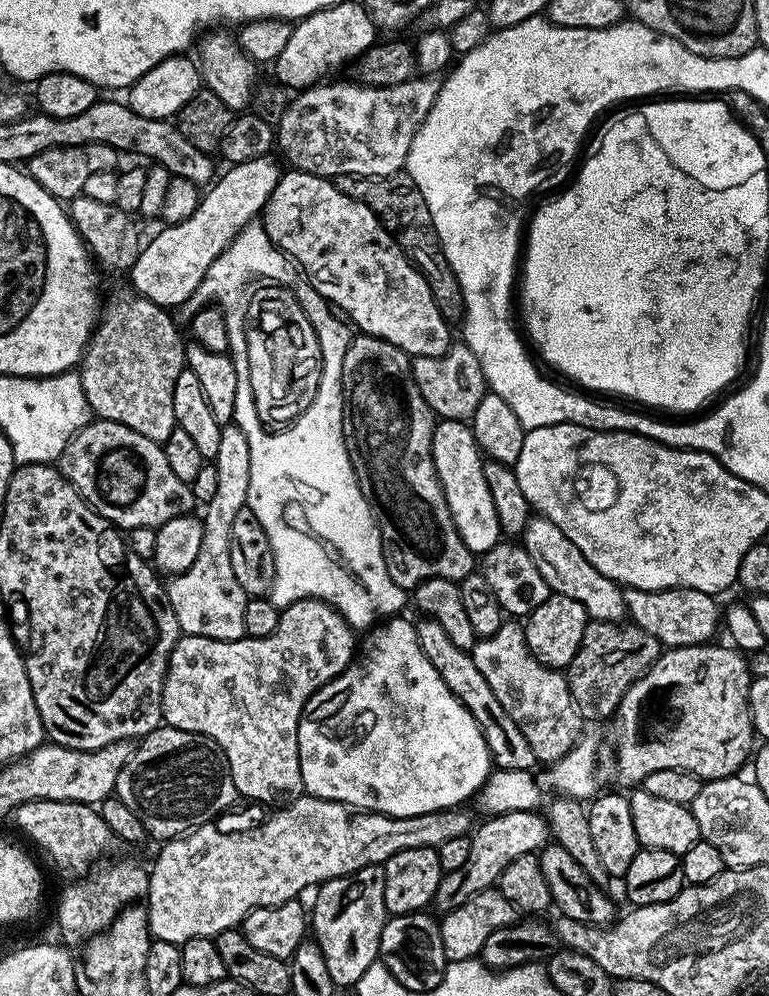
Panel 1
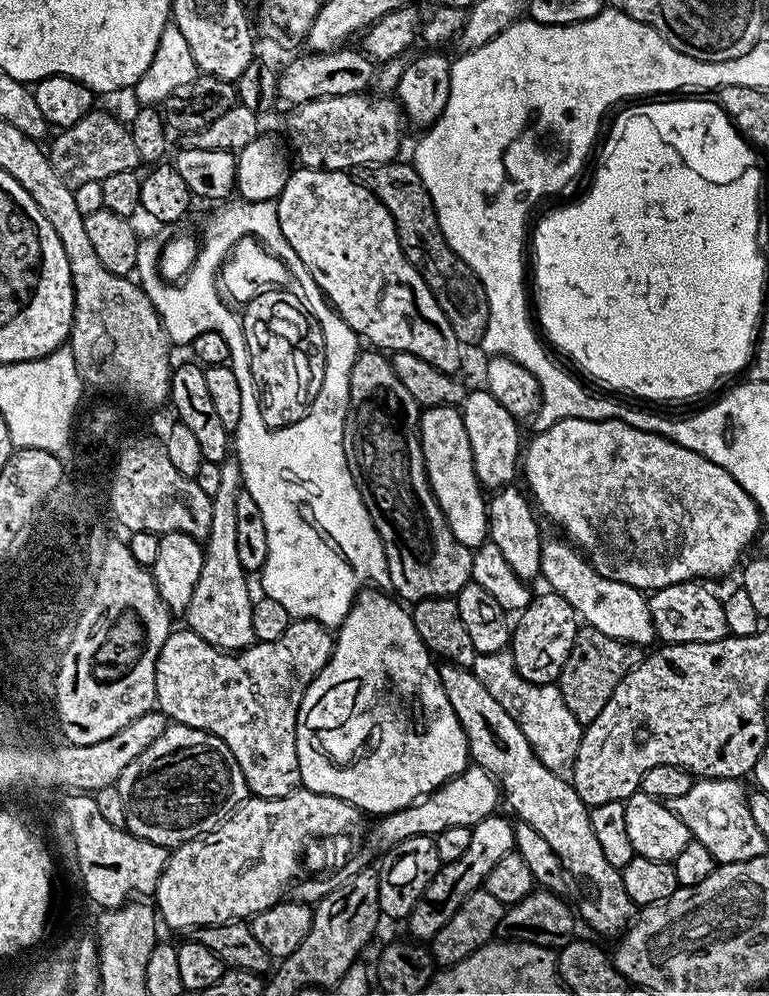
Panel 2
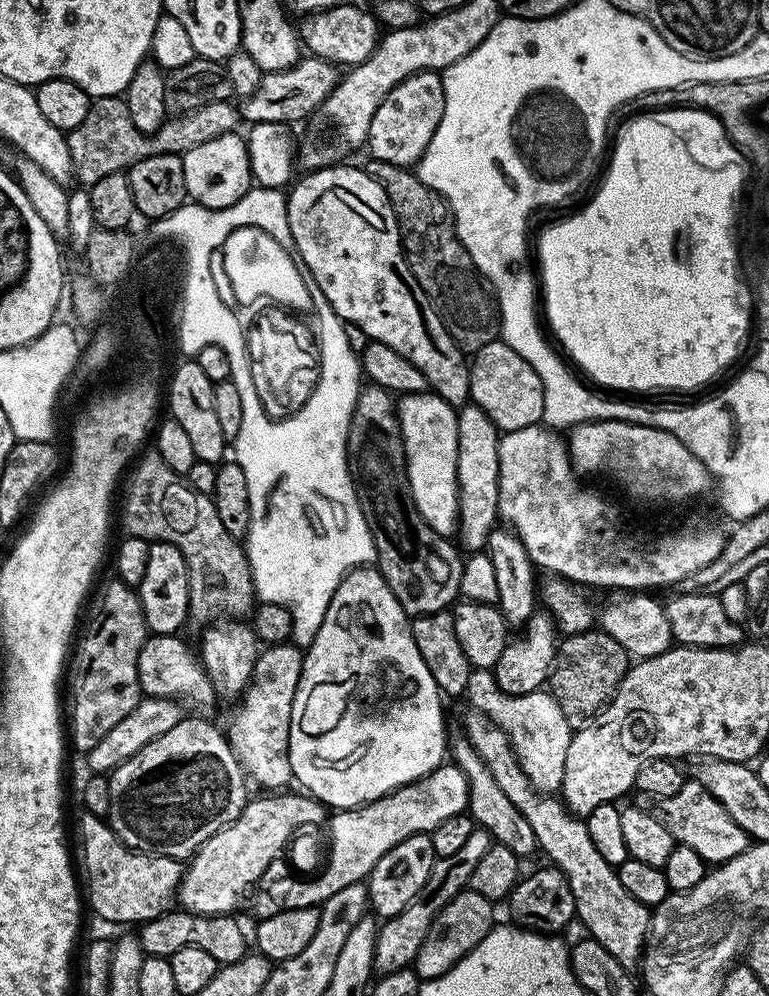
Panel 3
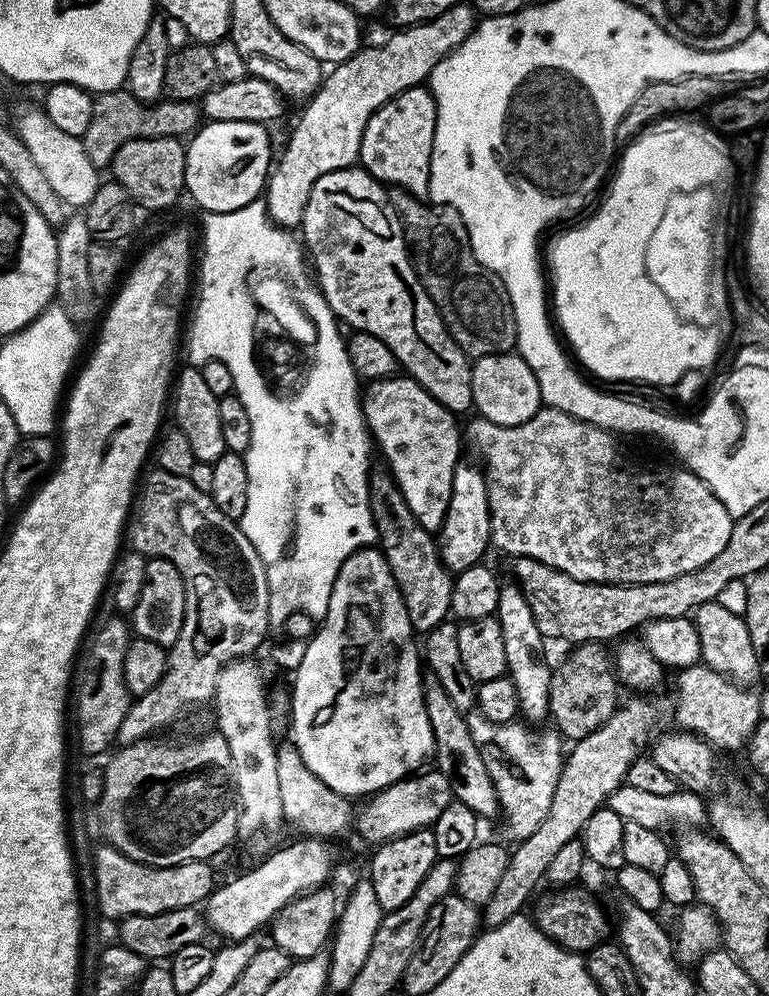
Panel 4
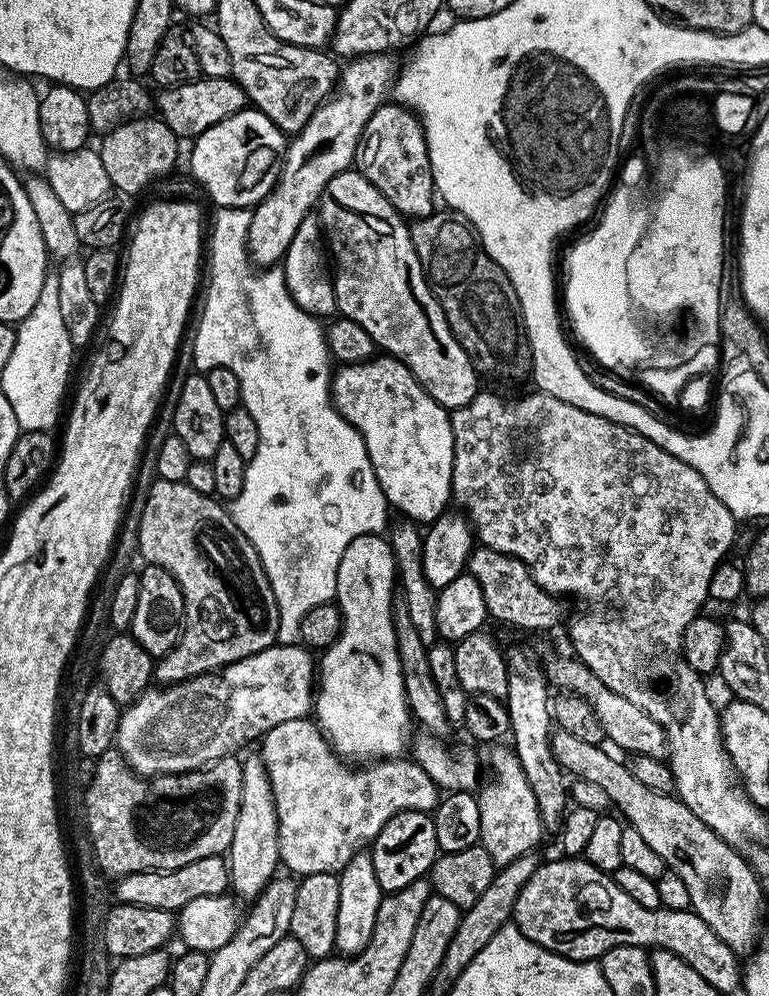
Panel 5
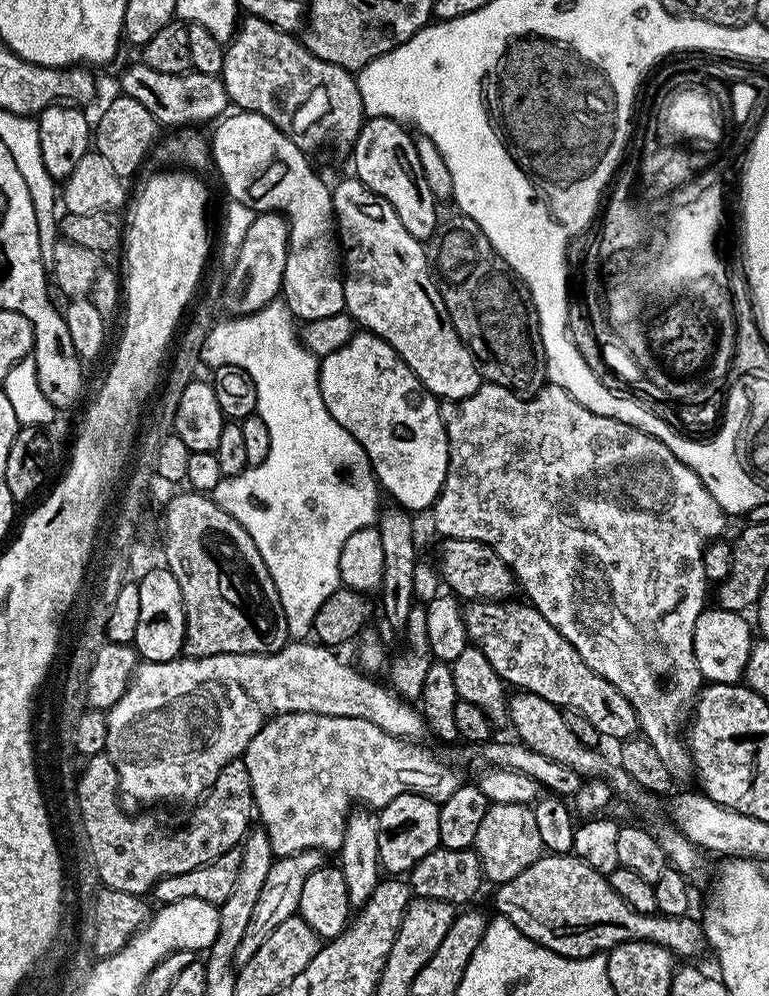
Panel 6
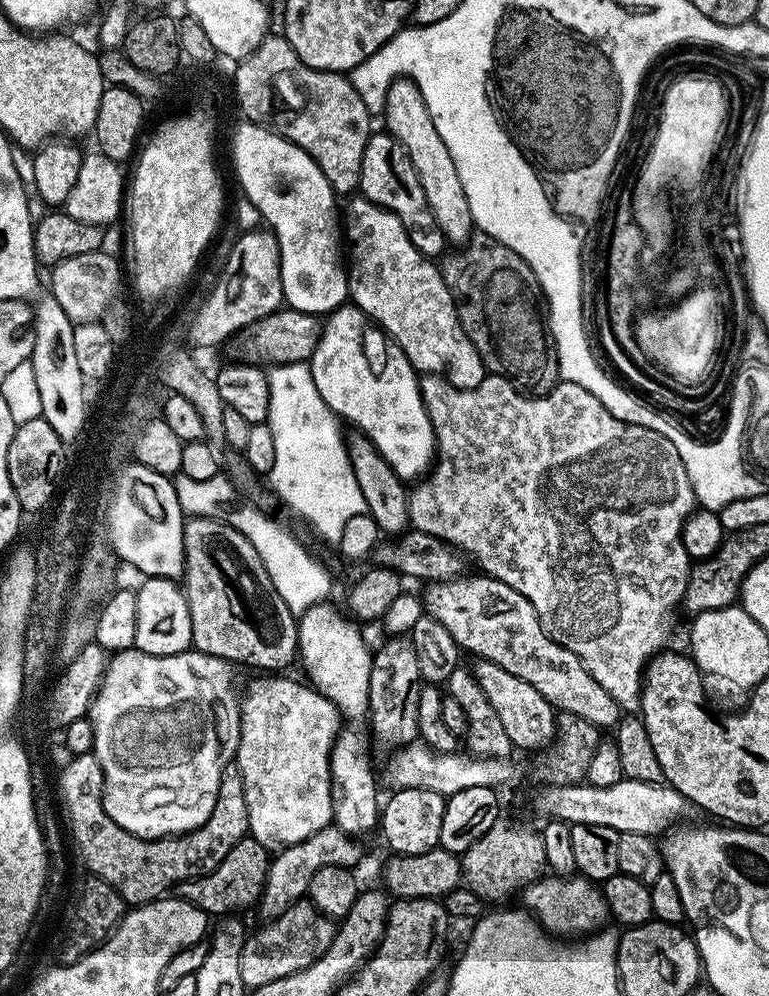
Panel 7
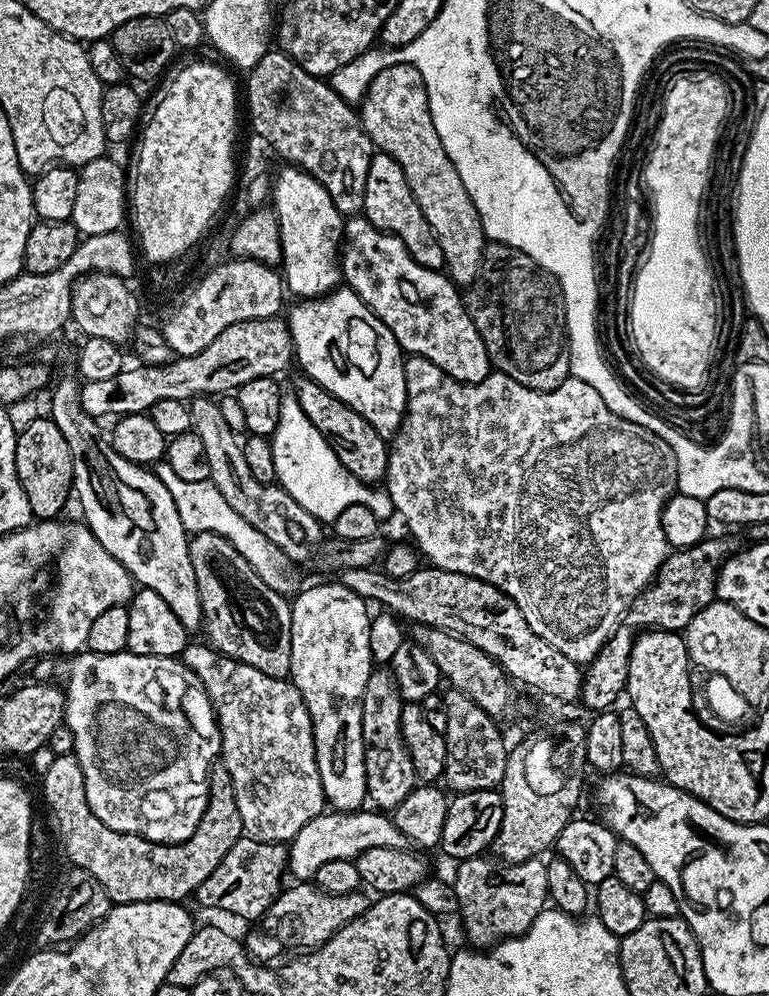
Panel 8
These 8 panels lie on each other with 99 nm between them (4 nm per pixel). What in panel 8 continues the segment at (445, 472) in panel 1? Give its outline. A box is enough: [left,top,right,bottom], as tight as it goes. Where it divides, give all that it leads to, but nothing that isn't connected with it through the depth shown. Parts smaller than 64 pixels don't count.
[286,286,408,436]

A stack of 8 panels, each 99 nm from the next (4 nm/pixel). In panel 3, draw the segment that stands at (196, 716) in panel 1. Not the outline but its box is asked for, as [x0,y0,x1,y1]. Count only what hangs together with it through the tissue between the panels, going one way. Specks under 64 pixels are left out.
[138,634,304,790]

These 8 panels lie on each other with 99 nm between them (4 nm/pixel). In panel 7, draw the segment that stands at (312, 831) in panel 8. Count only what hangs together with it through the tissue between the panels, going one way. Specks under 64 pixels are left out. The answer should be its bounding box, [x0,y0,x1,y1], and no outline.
[258,826,360,921]

